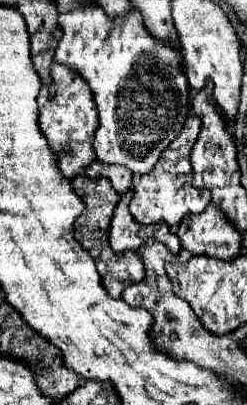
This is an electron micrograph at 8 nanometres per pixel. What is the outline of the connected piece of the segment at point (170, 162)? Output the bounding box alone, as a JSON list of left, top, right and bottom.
[129,116,209,230]

